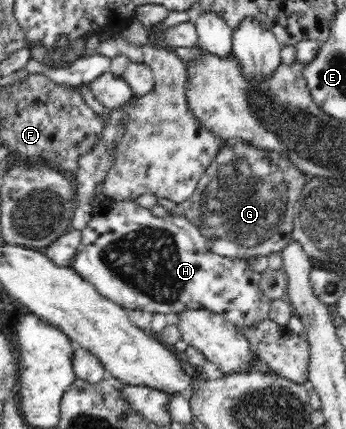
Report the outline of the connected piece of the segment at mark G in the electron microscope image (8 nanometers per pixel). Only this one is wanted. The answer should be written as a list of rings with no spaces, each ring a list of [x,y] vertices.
[[[232,142],[218,149],[214,160],[201,175],[195,193],[187,201],[177,205],[168,199],[157,198],[156,204],[176,217],[185,216],[196,225],[201,235],[211,241],[210,249],[213,253],[221,257],[251,261],[257,257],[268,258],[273,253],[281,253],[289,241],[293,240],[295,207],[308,180],[309,177],[299,171],[284,154],[275,150],[253,149],[242,142]]]

